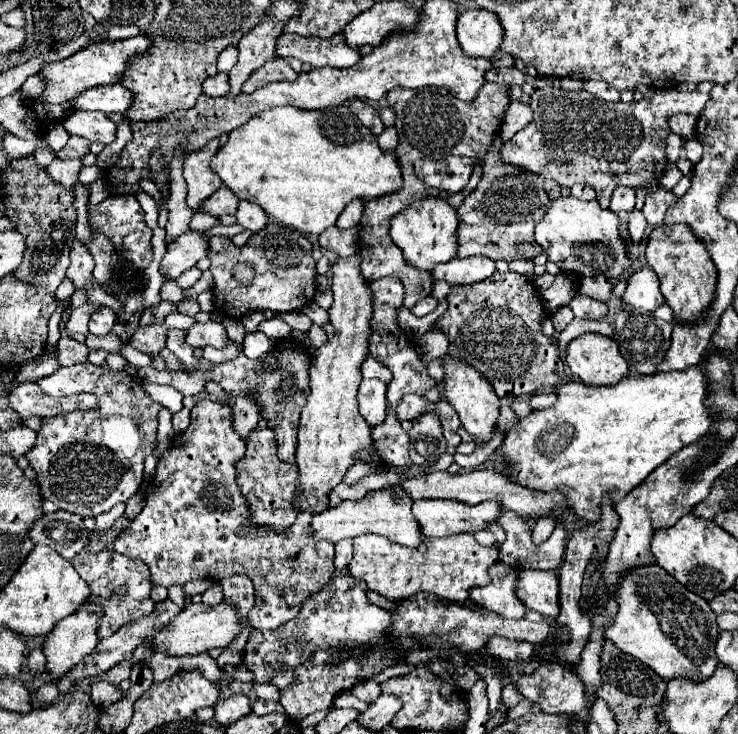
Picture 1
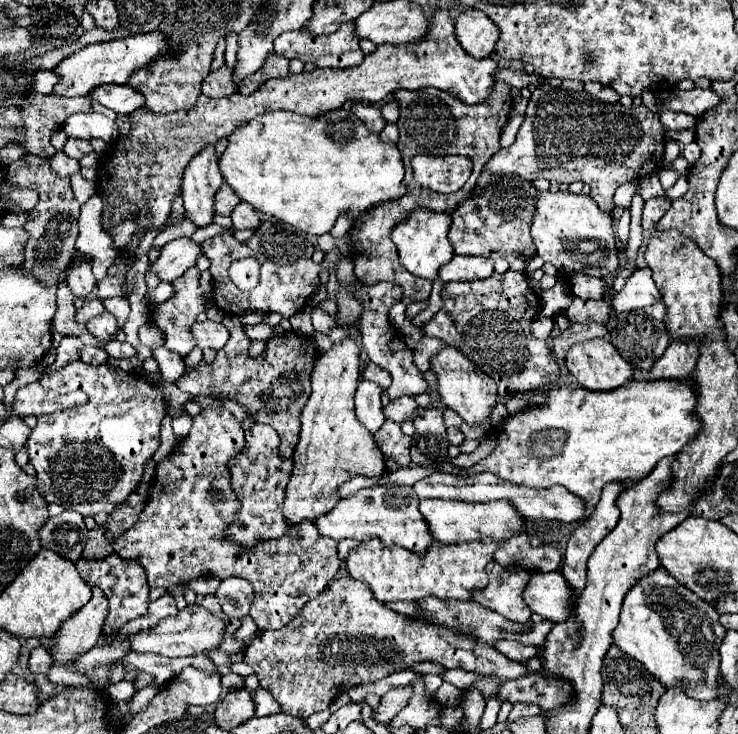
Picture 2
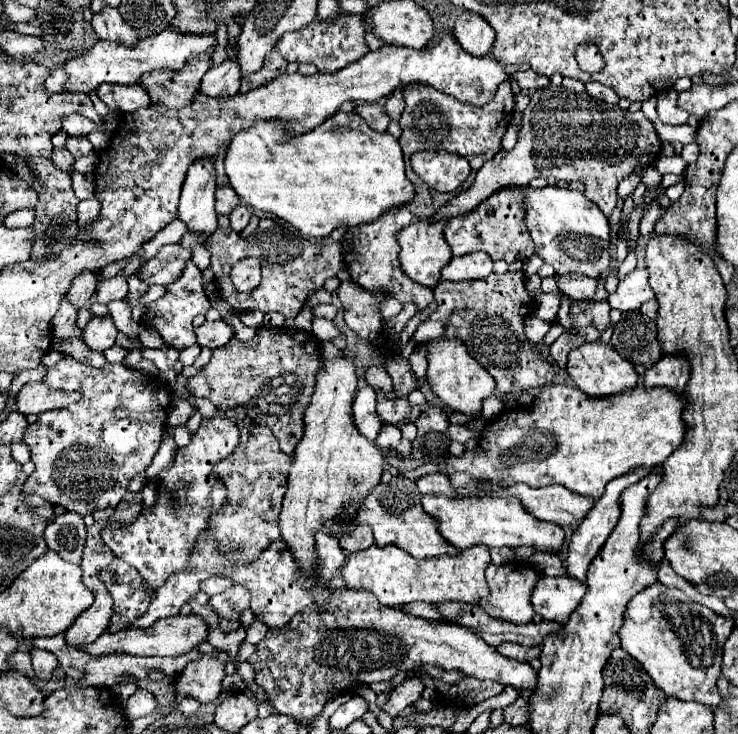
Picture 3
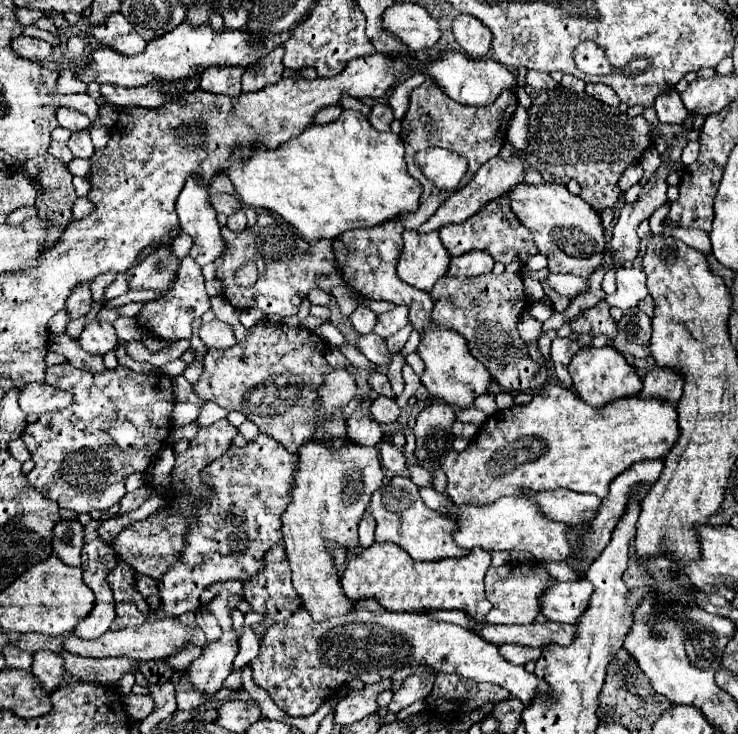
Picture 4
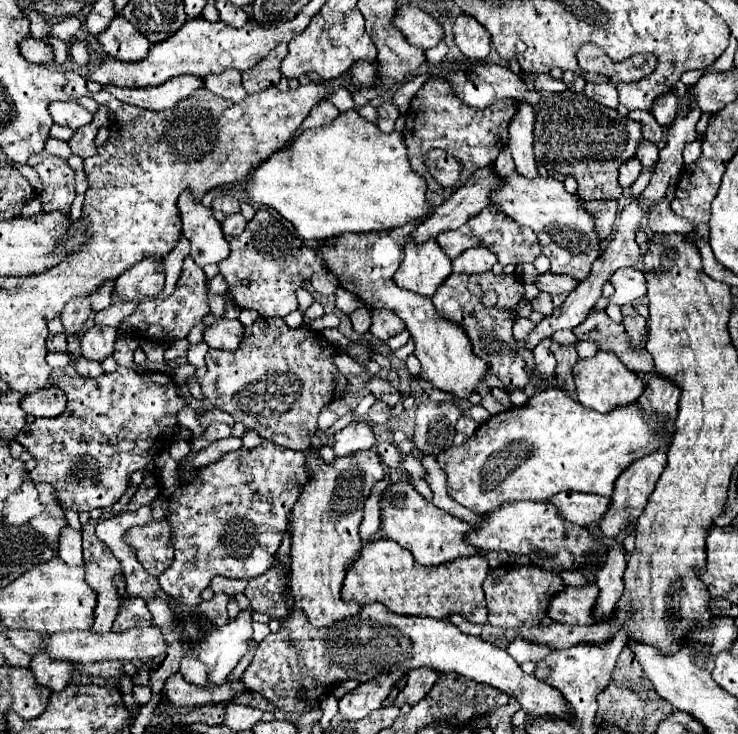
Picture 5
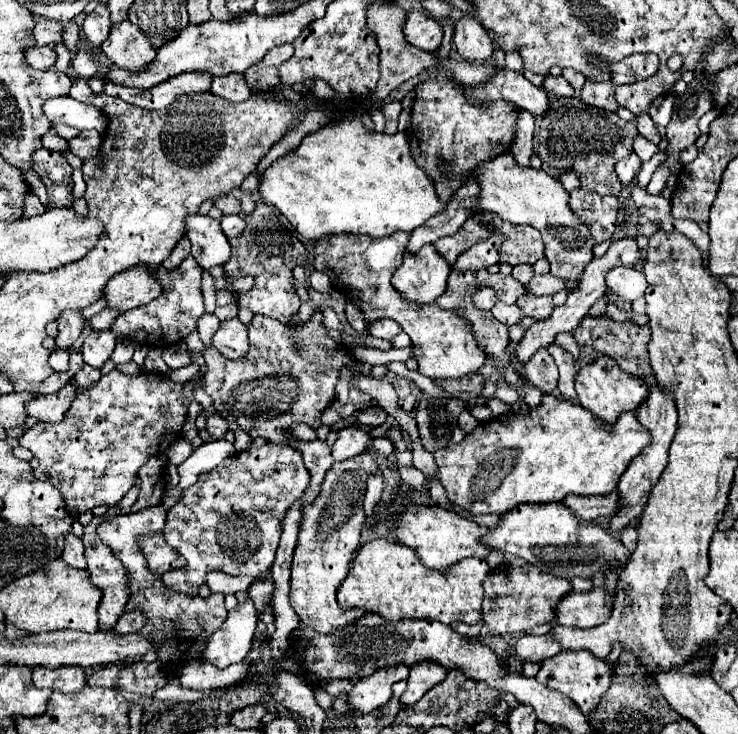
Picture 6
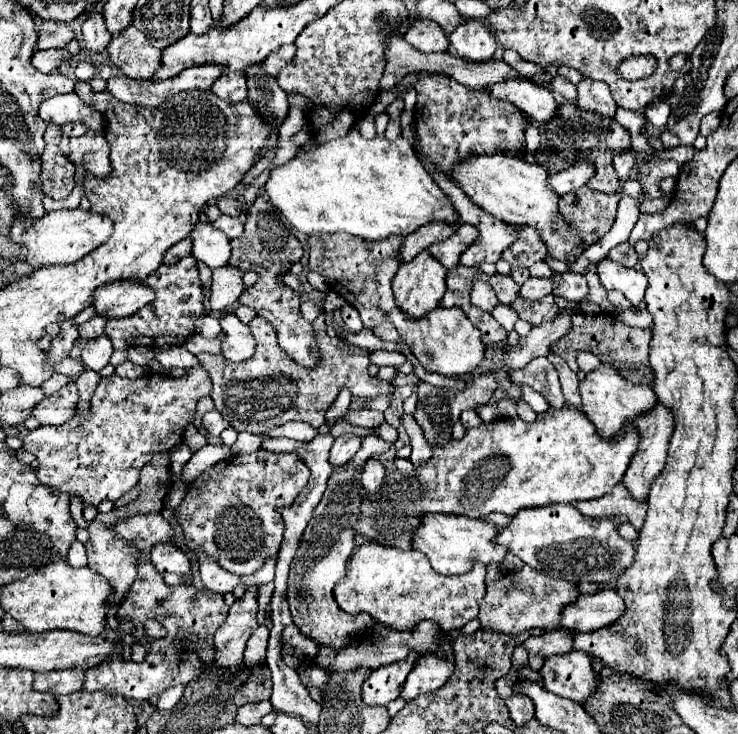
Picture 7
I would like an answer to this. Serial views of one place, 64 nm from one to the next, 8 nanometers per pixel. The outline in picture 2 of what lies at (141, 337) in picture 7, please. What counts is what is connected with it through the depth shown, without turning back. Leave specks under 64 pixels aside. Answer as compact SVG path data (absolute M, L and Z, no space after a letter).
M194 266L188 268L180 278L176 278L172 282L174 296L168 298L162 304L154 304L152 310L150 310L150 320L164 332L164 338L166 338L164 346L174 350L174 352L178 352L180 356L188 354L194 348L196 342L192 340L192 324L196 322L196 316L206 310L206 306L204 306L204 292L202 292L198 280L200 280L200 272Z

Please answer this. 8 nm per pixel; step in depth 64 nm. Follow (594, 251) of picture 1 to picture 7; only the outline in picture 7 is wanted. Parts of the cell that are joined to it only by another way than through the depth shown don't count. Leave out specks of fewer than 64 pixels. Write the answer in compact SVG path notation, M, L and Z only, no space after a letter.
M484 154L484 156L470 156L458 162L450 170L450 174L470 200L476 202L480 208L484 208L486 212L490 212L492 216L508 224L522 224L536 228L544 238L544 244L552 258L570 266L578 260L580 256L578 246L582 244L582 240L578 236L578 230L566 224L558 214L556 202L560 200L560 196L556 196L550 188L546 188L548 172L544 168L528 160L506 154L492 154L492 156Z

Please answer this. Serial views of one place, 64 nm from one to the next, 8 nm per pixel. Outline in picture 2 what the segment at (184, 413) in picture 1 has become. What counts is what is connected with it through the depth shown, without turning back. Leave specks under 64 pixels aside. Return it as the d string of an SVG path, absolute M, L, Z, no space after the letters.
M184 414L184 416L180 416L180 418L176 418L176 420L172 422L172 428L174 428L174 434L176 434L178 440L182 440L182 438L188 436L190 426L192 426L192 418L190 418L188 414Z

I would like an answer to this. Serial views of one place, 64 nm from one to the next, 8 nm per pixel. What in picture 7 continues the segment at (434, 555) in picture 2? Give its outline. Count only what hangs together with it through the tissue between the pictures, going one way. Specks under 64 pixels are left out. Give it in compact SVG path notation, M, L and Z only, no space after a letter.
M362 544L350 556L348 572L338 582L334 598L344 612L366 612L400 632L416 628L422 620L434 620L440 632L452 632L478 616L478 604L484 598L484 576L486 566L480 562L466 574L440 576L430 568L428 558L420 550L404 552L380 544Z

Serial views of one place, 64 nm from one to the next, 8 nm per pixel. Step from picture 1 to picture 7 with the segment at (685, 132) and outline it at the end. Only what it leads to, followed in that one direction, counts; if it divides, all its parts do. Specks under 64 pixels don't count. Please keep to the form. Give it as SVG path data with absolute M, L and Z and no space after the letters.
M656 98L652 104L648 104L648 108L644 110L644 116L650 124L654 124L656 128L662 128L662 126L666 126L666 120L670 116L670 106L668 106L668 102Z

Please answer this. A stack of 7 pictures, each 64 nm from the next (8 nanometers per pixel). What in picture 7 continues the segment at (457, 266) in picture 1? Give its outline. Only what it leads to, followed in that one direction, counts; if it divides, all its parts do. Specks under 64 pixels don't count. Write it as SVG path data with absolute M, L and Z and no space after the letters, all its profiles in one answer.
M422 160L422 164L424 164L424 168L430 172L430 176L434 178L434 182L436 182L436 184L450 196L450 200L454 202L454 206L456 206L456 210L458 210L458 214L460 214L460 220L466 222L466 224L476 226L478 232L480 232L478 240L474 240L474 244L462 254L460 264L462 264L462 266L476 266L476 264L480 264L480 262L496 264L496 262L502 258L502 252L504 252L504 250L518 238L516 228L508 226L508 224L502 222L502 220L496 220L494 216L490 216L488 212L484 212L478 204L472 204L472 200L468 200L468 196L460 190L460 186L456 186L454 180L450 180L450 178L448 178L448 176L446 176L434 162L430 162L430 160Z

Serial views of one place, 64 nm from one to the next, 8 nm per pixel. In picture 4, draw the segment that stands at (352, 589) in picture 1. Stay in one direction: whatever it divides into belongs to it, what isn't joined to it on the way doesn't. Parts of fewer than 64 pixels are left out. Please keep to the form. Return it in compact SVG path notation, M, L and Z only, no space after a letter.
M362 600L356 604L356 608L350 614L340 616L340 618L330 618L322 624L314 622L310 614L304 614L304 610L296 610L288 620L268 628L266 636L260 640L260 654L248 666L252 668L254 684L264 688L270 694L270 698L290 716L314 714L316 708L328 696L334 696L342 688L342 684L348 684L354 678L360 678L364 684L374 684L374 682L380 682L382 678L392 676L396 670L404 666L430 666L436 672L446 672L446 674L456 672L476 682L498 684L506 688L512 696L520 698L524 706L532 704L536 696L550 694L550 688L544 680L540 680L536 674L528 674L524 666L516 666L508 662L504 656L500 656L498 646L486 642L478 634L468 632L456 624L432 620L426 614L388 612L380 606L377 600Z

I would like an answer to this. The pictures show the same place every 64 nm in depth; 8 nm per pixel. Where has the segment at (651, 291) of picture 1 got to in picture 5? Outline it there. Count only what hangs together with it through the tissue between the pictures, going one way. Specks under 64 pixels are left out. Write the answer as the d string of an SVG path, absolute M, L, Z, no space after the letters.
M620 268L610 276L610 284L614 286L614 296L601 297L594 305L595 310L605 310L610 302L624 306L632 304L636 298L646 294L646 280L644 274L636 268Z

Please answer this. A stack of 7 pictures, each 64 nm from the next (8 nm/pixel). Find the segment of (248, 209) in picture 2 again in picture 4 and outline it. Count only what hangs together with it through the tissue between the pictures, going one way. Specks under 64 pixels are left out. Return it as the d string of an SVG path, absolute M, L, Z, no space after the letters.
M240 208L238 212L234 212L232 216L228 216L228 224L226 224L232 232L242 232L246 228L246 214L244 210Z

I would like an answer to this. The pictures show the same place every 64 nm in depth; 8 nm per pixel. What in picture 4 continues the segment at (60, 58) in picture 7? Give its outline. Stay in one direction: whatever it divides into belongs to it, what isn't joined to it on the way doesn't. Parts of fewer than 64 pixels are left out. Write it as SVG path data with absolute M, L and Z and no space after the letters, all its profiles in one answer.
M18 36L12 40L12 48L18 56L34 60L34 62L42 62L52 54L52 46L40 38L32 38L32 36Z

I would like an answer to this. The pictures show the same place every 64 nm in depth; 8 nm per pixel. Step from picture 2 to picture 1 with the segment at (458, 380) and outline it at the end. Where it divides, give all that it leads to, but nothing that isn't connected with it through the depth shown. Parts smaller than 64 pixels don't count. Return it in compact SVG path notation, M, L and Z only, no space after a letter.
M448 354L442 356L442 366L444 366L444 390L442 390L444 400L458 412L462 426L476 436L474 438L476 446L486 444L496 428L496 418L500 408L500 400L494 394L492 384L488 384L488 380L480 376L480 372L476 372L468 364L462 364L462 360L456 360L454 356L448 356Z

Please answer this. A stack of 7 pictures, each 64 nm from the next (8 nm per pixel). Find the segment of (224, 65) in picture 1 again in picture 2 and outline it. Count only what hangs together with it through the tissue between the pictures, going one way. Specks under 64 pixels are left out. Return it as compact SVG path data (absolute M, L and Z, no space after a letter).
M230 33L226 37L226 49L224 53L224 62L227 66L233 68L236 64L237 51L239 48L238 45L238 37L239 35L236 33Z

